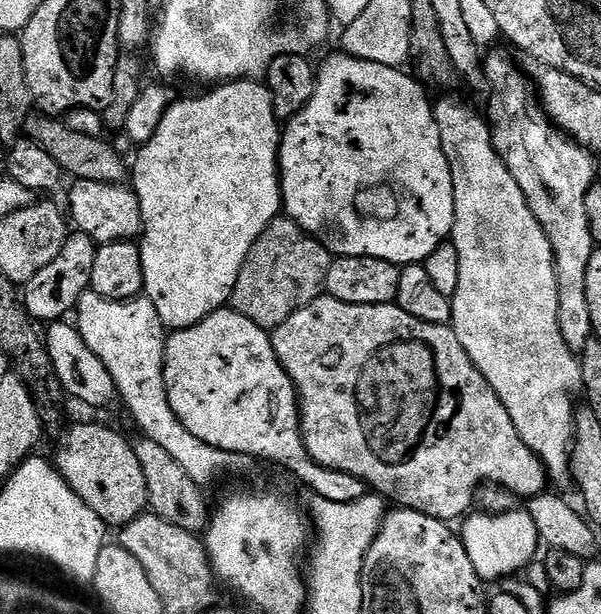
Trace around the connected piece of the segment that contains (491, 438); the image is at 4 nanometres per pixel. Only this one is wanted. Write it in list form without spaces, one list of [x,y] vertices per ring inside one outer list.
[[[320,296],[315,308],[307,307],[307,312],[300,310],[293,312],[293,316],[289,316],[285,324],[270,331],[270,335],[273,352],[277,352],[277,360],[291,377],[295,392],[299,395],[299,427],[303,430],[303,443],[312,462],[316,462],[317,465],[327,470],[340,470],[349,476],[361,479],[374,493],[396,507],[425,512],[425,516],[433,516],[448,524],[454,523],[454,518],[462,519],[472,509],[471,502],[473,506],[481,484],[499,486],[514,494],[519,500],[535,498],[548,489],[549,475],[543,466],[543,461],[521,440],[519,433],[513,428],[513,420],[509,420],[509,412],[505,404],[501,404],[497,392],[489,388],[489,384],[483,379],[478,368],[469,360],[465,348],[461,348],[461,340],[457,340],[450,325],[425,324],[425,320],[417,320],[409,316],[409,312],[394,304],[376,306],[345,304],[330,296]]]

